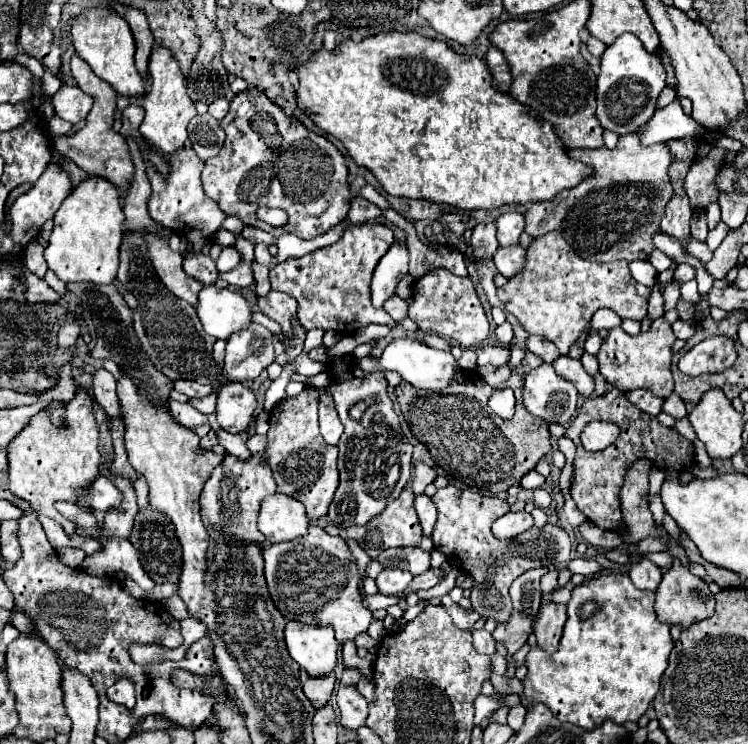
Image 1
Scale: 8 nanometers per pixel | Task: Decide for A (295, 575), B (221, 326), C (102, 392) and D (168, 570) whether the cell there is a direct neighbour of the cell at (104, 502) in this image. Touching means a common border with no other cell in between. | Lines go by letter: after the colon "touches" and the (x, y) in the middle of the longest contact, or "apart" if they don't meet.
A: apart
B: apart
C: apart
D: apart

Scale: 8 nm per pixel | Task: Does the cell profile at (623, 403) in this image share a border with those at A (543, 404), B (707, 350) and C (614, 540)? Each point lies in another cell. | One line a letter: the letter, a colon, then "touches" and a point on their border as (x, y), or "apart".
A: touches (572, 418)
B: apart
C: touches (600, 527)

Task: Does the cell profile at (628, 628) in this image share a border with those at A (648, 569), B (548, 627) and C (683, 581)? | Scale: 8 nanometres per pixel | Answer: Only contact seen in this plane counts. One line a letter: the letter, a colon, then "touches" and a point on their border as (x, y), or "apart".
A: touches (637, 587)
B: touches (559, 640)
C: touches (656, 613)

